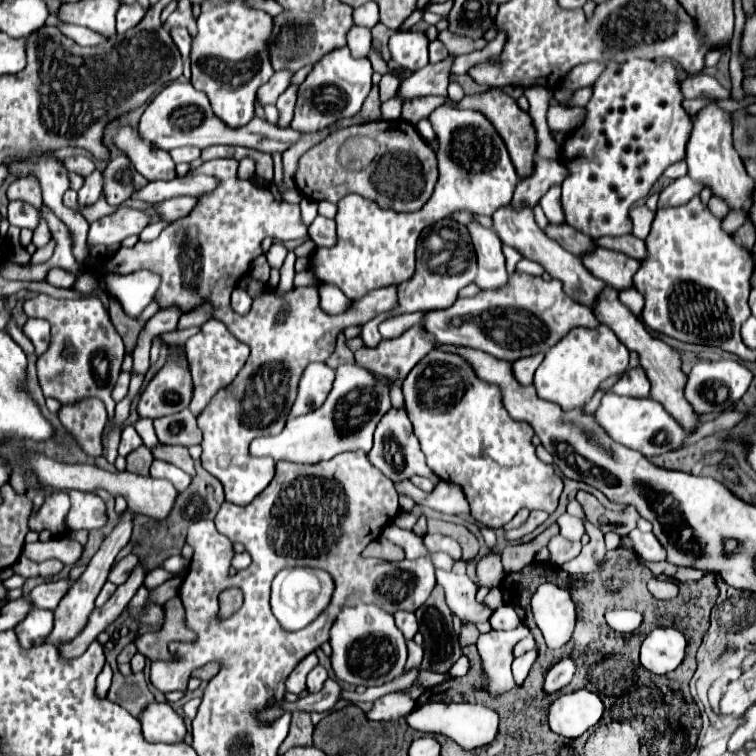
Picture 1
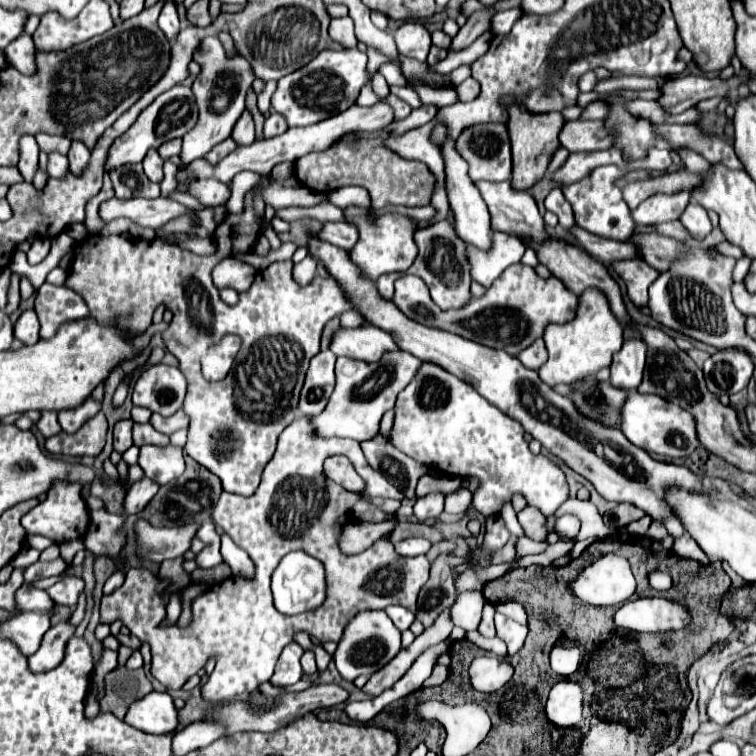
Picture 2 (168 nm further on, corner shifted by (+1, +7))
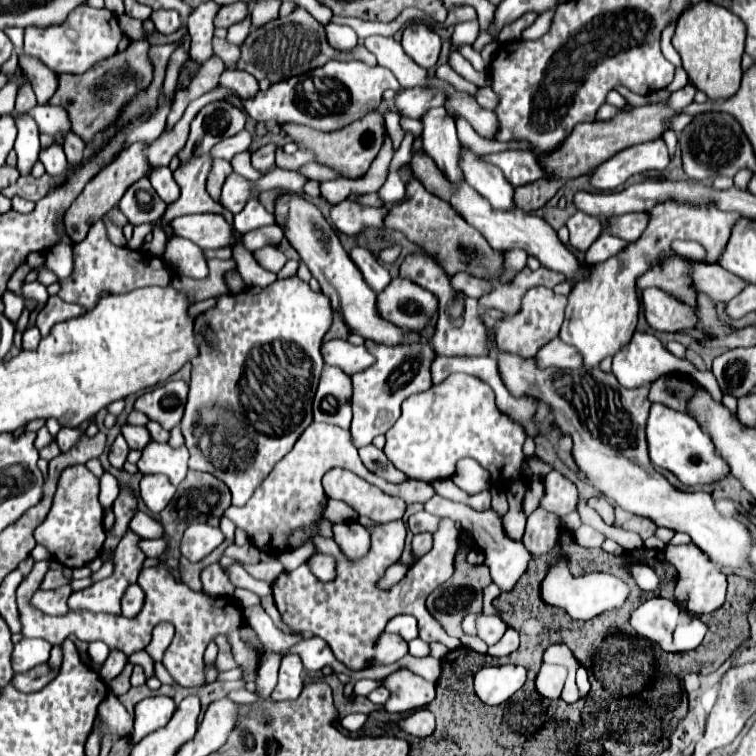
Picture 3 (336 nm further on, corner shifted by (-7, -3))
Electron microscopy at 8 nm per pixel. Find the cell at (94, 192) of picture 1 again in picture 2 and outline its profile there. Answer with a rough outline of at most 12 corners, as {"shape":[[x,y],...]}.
{"shape":[[81,141],[69,147],[69,169],[81,175],[89,161],[89,149]]}

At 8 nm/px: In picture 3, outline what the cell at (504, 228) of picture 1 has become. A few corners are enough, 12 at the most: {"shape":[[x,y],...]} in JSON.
{"shape":[[465,151],[467,183],[495,211],[511,211],[513,187],[489,163]]}

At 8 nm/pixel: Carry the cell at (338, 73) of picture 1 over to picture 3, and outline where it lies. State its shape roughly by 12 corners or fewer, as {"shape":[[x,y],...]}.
{"shape":[[329,61],[243,101],[255,121],[337,131],[401,85]]}

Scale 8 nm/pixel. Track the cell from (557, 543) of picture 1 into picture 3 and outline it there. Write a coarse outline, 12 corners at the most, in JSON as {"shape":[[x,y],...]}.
{"shape":[[433,495],[425,511],[483,541],[493,583],[513,589],[533,555],[507,543],[501,517]]}

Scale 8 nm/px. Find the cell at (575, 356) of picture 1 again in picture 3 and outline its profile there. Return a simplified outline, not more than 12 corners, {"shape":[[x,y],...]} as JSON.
{"shape":[[663,203],[645,235],[573,287],[559,339],[599,367],[631,341],[635,279],[699,241],[715,263],[737,213]]}

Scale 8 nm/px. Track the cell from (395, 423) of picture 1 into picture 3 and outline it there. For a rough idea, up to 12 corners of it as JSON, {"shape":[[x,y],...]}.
{"shape":[[417,533],[413,537],[415,557],[431,549],[431,533]]}

